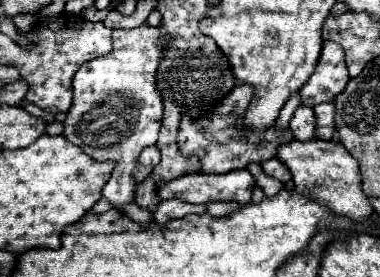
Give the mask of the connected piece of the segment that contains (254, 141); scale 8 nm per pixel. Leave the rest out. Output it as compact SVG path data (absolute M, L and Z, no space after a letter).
M236 85L218 107L210 115L192 119L188 115L182 115L180 129L178 129L178 147L184 157L198 157L200 159L200 171L202 173L228 173L234 169L246 169L248 163L264 163L270 157L276 155L278 145L292 141L292 131L276 131L274 127L264 133L254 131L240 131L242 115L252 99L252 87L250 85Z

